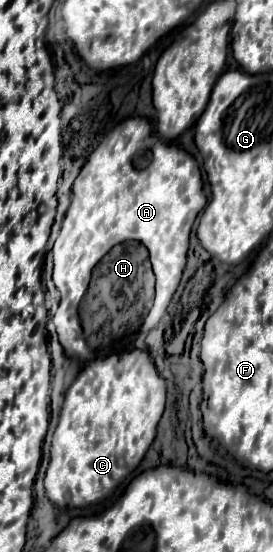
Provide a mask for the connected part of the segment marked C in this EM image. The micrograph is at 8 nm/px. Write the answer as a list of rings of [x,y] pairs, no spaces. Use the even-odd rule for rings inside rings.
[[[130,349],[120,355],[90,363],[68,387],[58,427],[52,437],[52,461],[44,477],[48,499],[58,507],[86,507],[108,497],[122,479],[132,473],[148,451],[156,435],[156,425],[166,403],[164,379],[158,375],[150,355],[142,349]]]

